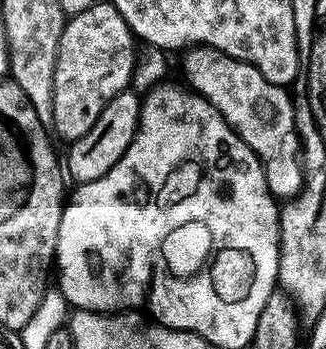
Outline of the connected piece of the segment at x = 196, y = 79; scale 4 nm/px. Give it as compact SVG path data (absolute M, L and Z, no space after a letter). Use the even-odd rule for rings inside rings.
M204 45L190 46L185 53L184 82L215 105L237 136L261 158L270 193L281 201L292 199L302 189L303 168L299 162L299 138L294 131L290 92L284 86L267 81L267 77L244 58L232 59Z

